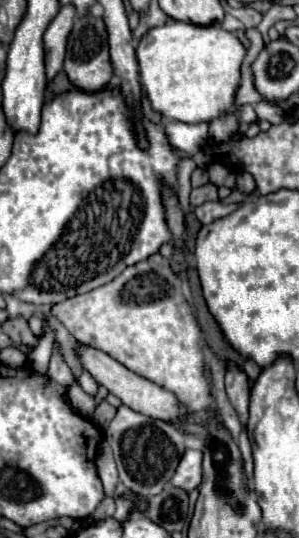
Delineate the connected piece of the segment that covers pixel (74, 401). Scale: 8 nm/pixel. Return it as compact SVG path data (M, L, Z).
M75 381L69 388L68 397L75 411L81 416L92 418L96 408L95 398L88 396Z

